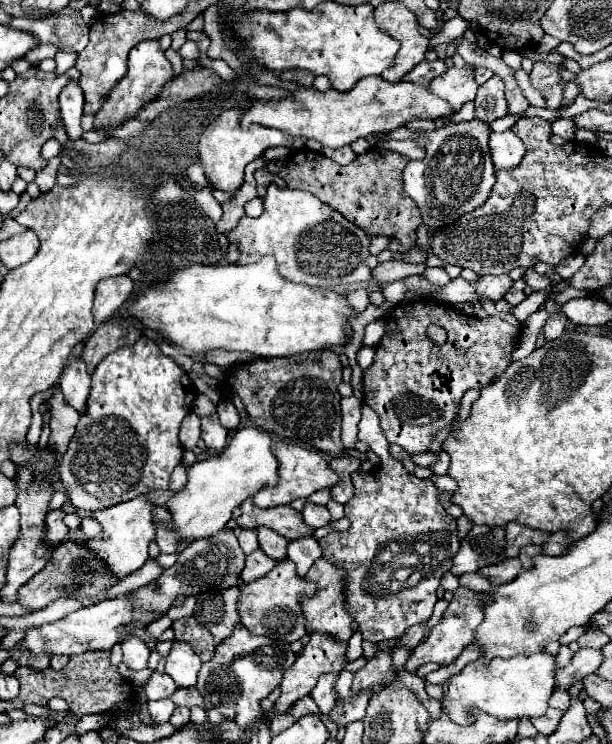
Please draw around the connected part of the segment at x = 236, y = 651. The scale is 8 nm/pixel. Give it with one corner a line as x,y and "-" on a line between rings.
237,623
233,633
219,643
215,659
203,663
195,687
203,697
205,709
215,707
239,725
249,725
263,717
259,701
281,683
283,671
289,669
293,661
295,653
287,643
275,643
269,637
253,635
243,623

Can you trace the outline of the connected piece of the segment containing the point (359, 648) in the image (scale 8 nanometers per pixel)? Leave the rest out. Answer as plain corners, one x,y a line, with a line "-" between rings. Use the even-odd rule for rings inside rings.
357,629
353,633
353,637
349,639
349,645
347,645
347,657
349,661
355,661
363,655
363,635
361,635
361,629

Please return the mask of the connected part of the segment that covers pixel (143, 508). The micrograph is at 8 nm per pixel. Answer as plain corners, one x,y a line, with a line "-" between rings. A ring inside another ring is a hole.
139,495
131,501
115,505
111,509
101,509
101,511
95,511
95,513
76,510
74,514
81,518
91,515
95,521
99,521
103,525
105,533
101,537
87,539
87,545
91,545
95,549
95,553
99,553
103,557
103,561
107,561
109,569
115,575
125,577
125,575
141,569
143,563
149,559
147,549
149,549
149,543
155,541
155,535
157,535
157,525
153,521
153,509
155,509
155,503
149,501
149,495

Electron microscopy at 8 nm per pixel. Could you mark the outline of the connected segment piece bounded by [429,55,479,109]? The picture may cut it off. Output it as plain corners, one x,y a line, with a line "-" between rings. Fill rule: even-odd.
453,55
453,65
435,81
431,81
431,89
439,93
439,97
447,99
455,109
461,109
463,103
473,101
477,95
479,85
475,83
475,71
471,65
467,65
459,55

